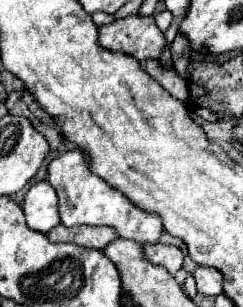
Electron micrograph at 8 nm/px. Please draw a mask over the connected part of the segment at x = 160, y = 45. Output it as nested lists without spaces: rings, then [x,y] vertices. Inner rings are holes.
[[[127,16],[127,18],[115,20],[113,24],[101,26],[99,28],[99,44],[113,52],[131,54],[139,62],[147,60],[147,58],[159,58],[163,54],[163,50],[167,48],[167,40],[165,40],[163,32],[157,28],[153,16]]]

